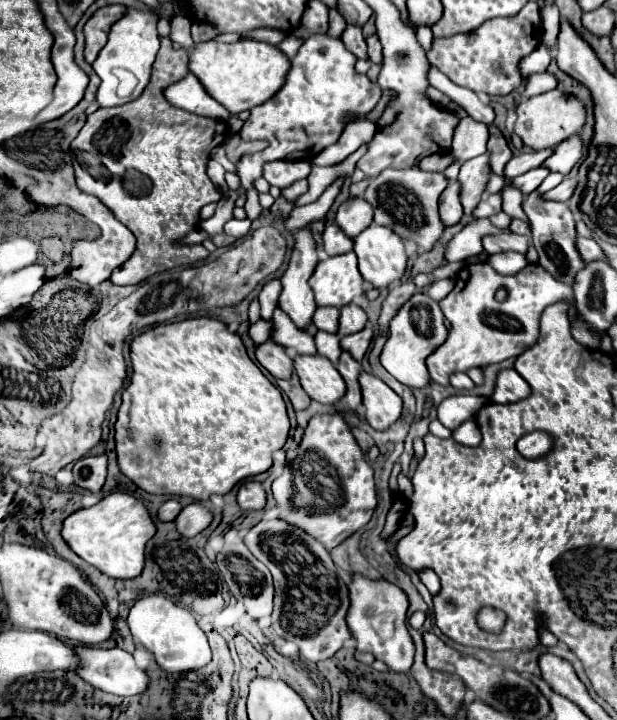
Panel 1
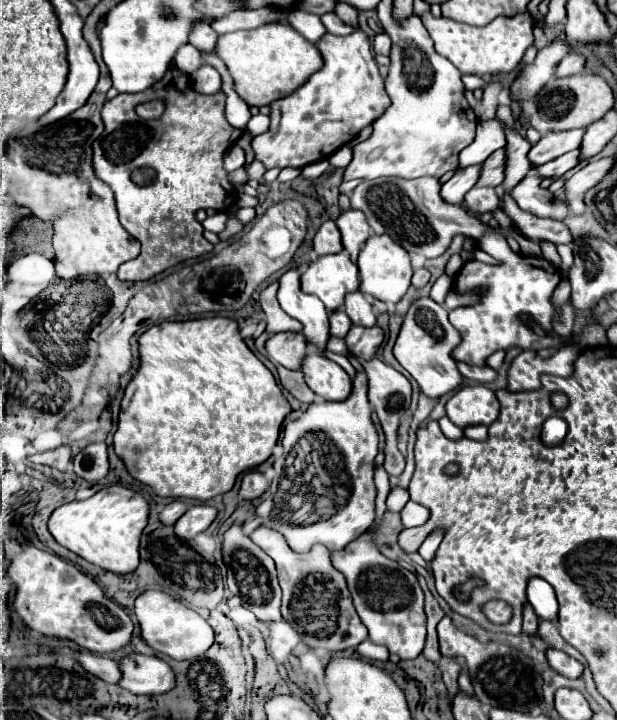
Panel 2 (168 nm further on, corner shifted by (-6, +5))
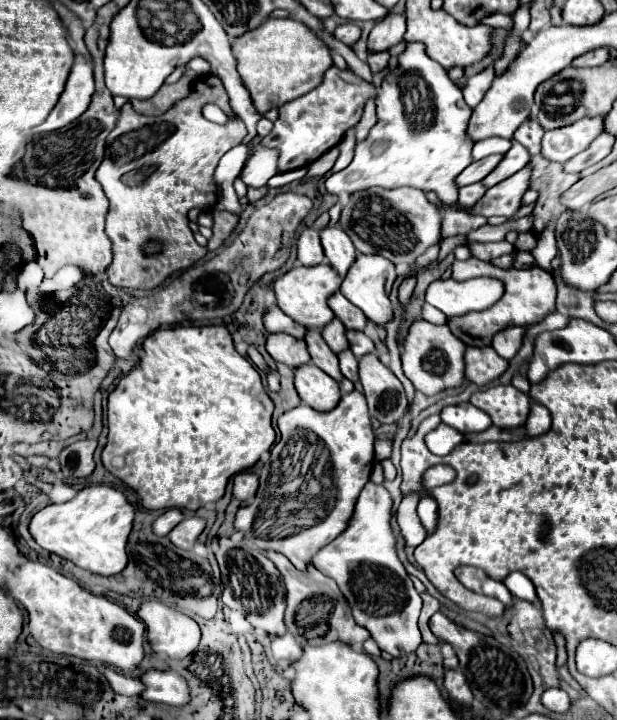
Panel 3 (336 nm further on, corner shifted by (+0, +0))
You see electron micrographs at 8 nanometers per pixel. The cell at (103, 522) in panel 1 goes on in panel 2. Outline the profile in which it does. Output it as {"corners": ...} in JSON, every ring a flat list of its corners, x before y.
{"corners":[[110,485,94,493,84,501,70,501,56,507,48,519,48,531,52,537,80,555,88,563,94,563,112,573,132,573,140,563,140,535,148,523,148,501,122,485]]}

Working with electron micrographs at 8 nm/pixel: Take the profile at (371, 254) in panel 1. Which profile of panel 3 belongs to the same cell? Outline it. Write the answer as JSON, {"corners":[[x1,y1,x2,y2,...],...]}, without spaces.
{"corners":[[358,254,356,262,350,266,340,292,354,304,358,306,368,320,376,322,376,324,384,324,388,320,392,320,392,304,390,304,390,288,396,280,396,266,392,262,388,262,386,258,380,258,380,254]]}

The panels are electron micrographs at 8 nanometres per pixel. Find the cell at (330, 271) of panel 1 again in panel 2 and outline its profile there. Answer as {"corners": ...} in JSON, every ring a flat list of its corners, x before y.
{"corners":[[346,253,322,255,300,277,300,289,316,295,328,313,344,307,344,295,358,291,358,267]]}

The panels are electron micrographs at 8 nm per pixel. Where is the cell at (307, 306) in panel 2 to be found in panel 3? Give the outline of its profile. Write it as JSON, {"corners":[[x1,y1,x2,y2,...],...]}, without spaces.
{"corners":[[308,328,308,334,306,334,304,342,306,342,306,346,308,346,308,354,310,354,312,362,314,362,318,368,322,368,328,376,332,376,336,382,340,382,340,380,342,380,342,372,340,372,340,368,338,368,338,358,336,358,336,354,328,348,328,344,326,344,324,338,322,338,322,334,320,334,318,330,314,330,314,328]]}

